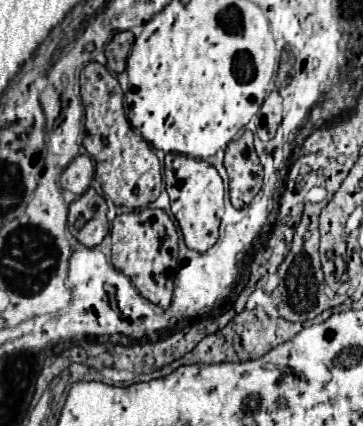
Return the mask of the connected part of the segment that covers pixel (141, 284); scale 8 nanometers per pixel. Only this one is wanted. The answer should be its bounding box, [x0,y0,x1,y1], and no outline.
[112,208,178,308]

